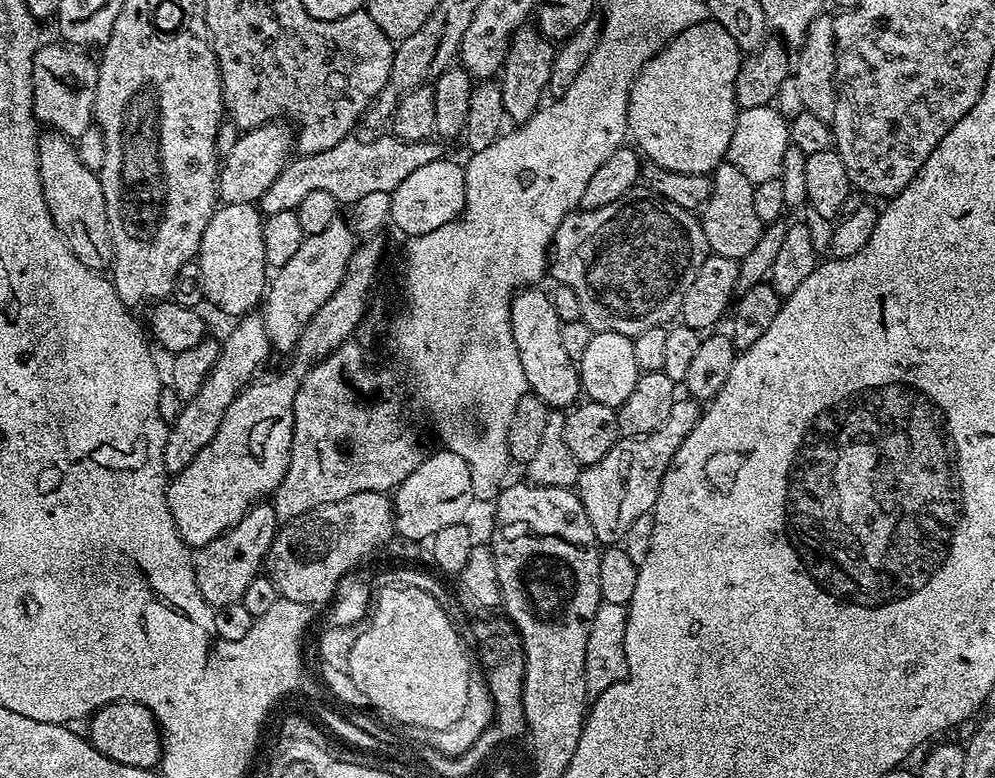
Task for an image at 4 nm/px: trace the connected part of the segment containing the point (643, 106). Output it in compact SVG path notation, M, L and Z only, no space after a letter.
M709 18L698 22L694 26L690 26L686 30L682 30L682 34L675 36L653 60L645 62L643 70L636 75L636 81L632 84L630 98L628 99L628 131L631 139L636 139L634 141L635 147L651 163L662 166L666 170L674 170L682 174L711 174L719 164L725 163L727 148L730 146L731 135L734 134L738 113L736 79L738 78L738 70L740 69L741 63L742 53L738 42L734 42L734 38L730 38L730 34L726 34L726 30L722 30L722 26L718 21Z

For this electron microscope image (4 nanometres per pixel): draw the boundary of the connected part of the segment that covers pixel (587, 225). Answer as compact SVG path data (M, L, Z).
M637 186L622 198L610 202L610 206L601 208L585 208L573 210L554 230L552 235L552 247L550 249L550 276L556 284L565 284L578 294L578 302L582 302L582 318L591 326L593 332L617 332L623 336L634 337L642 334L642 330L650 330L650 326L663 328L671 325L679 317L682 298L686 298L686 290L694 283L694 274L698 274L698 266L710 255L708 239L704 233L704 227L700 225L699 219L693 213L687 212L682 206L674 206L665 196L652 192L649 188Z

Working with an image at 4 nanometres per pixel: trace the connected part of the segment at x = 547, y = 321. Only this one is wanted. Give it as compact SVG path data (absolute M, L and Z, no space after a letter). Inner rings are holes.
M529 286L516 293L512 298L512 337L514 346L520 355L522 370L526 374L526 382L531 395L537 396L543 404L547 404L552 410L568 410L581 399L580 370L577 361L566 354L562 346L562 324L554 310L554 302L547 291L539 292L536 286Z

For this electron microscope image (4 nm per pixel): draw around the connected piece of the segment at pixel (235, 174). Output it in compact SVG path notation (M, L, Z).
M269 122L241 131L229 152L223 153L216 191L221 205L256 204L270 190L270 182L278 178L294 152L294 132L287 123Z

